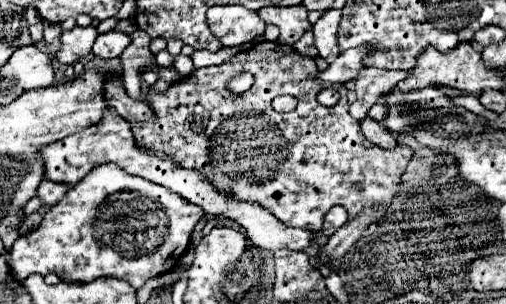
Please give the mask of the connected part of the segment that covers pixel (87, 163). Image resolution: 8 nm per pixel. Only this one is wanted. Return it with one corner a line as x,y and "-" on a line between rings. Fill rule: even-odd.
115,109
105,111
101,123
97,123
95,127
87,127
81,133
73,133
69,137
65,137
63,141
47,145
41,153
43,153
43,159
45,159
45,177
51,179
51,181
77,185
77,181
81,181
93,167
99,167
103,163
117,163
129,175
143,177
151,183
157,183
157,185
163,185
167,189
171,189
173,193
179,193
189,203
195,203
195,205
203,207
203,211
207,215
225,217
225,219
235,221
237,225
241,225
245,229
247,239
255,247
261,247
261,249
267,249
267,251
277,251
277,249
283,249
283,247
293,249
293,251
301,251
311,243
311,233
309,231
293,229
293,227
283,225
269,209
261,207
259,203
233,199
231,195
219,191
199,171
189,171
189,169
183,169
183,167
175,165
173,159
169,159
163,151
153,151
151,153
151,151
139,149
137,143
135,143
133,133
131,133
131,125
123,117
119,117

